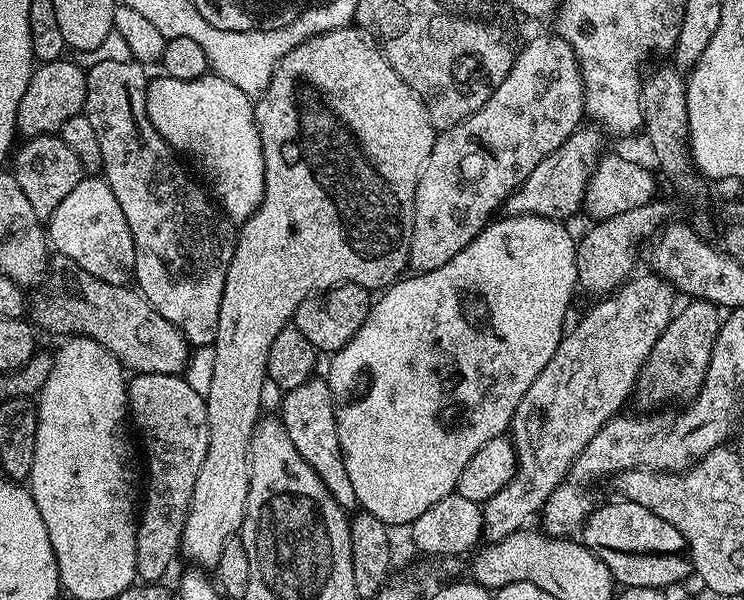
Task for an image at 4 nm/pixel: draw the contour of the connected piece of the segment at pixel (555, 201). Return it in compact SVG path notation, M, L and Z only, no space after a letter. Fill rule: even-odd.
M581 126L558 146L522 182L520 187L504 201L502 208L509 216L545 216L551 220L563 221L564 216L572 216L581 211L584 203L584 191L588 180L592 177L592 170L600 161L605 151L601 129L596 126ZM601 136L601 137L600 137ZM604 148L604 149L603 149Z

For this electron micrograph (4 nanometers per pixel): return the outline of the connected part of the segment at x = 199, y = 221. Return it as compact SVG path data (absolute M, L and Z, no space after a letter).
M127 60L126 62L98 62L98 66L87 69L88 89L86 90L86 102L84 103L83 115L90 118L94 130L98 134L98 146L102 146L102 176L107 180L110 190L114 190L114 198L118 198L118 206L122 206L122 214L126 214L126 223L130 225L130 234L134 238L134 284L141 295L148 300L150 306L162 314L166 321L175 326L188 340L189 345L207 349L216 342L216 331L218 330L218 306L222 302L222 290L226 282L226 270L230 266L230 258L236 249L237 233L234 231L233 221L222 218L219 207L210 199L209 193L203 187L199 188L194 181L188 177L188 172L179 164L177 153L154 130L150 118L146 114L146 94L148 93L149 77L144 76L145 65L139 62Z

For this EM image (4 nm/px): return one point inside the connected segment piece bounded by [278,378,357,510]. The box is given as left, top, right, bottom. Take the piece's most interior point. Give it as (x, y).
(309, 411)

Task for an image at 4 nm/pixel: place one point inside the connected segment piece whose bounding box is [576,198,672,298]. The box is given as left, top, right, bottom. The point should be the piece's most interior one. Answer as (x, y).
(605, 256)

